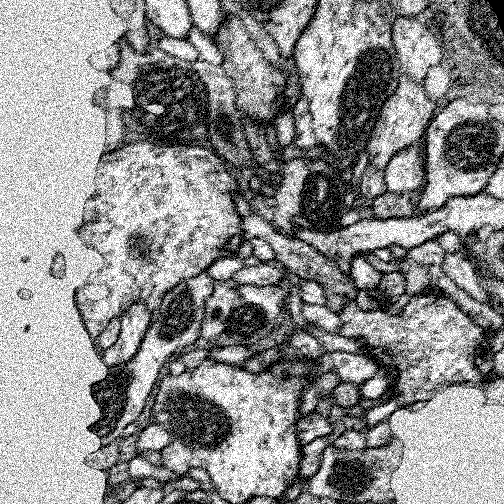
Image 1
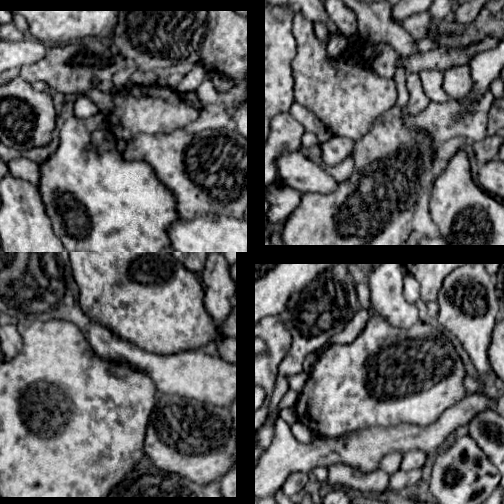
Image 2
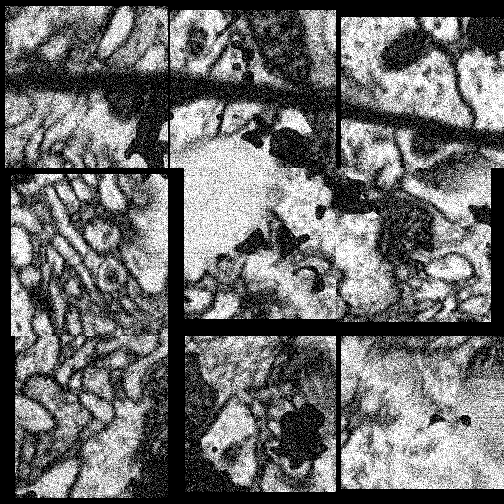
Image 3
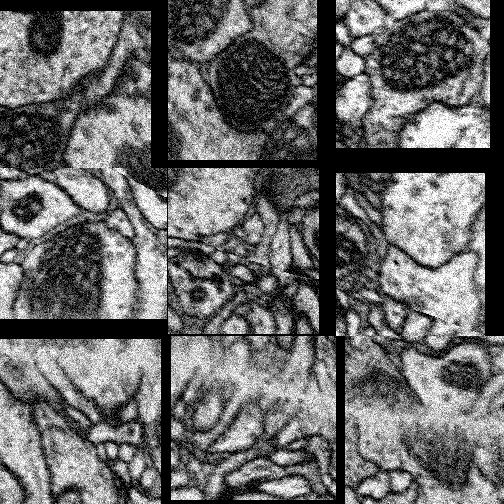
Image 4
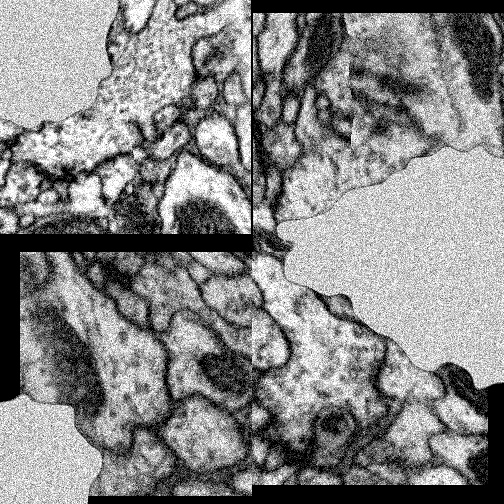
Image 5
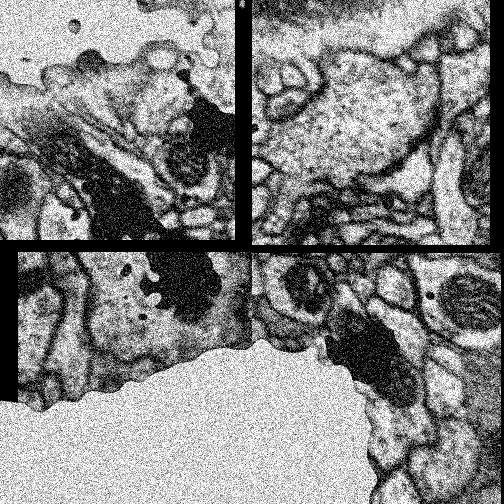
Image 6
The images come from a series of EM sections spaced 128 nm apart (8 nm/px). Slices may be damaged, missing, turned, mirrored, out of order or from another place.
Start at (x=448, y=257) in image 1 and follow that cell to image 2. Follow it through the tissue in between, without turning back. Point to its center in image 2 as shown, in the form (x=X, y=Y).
(x=343, y=171)

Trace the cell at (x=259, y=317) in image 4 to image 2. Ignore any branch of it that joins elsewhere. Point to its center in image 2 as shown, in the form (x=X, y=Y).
(x=466, y=14)

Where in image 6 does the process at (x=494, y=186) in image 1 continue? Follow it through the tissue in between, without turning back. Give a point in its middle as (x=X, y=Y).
(x=457, y=223)

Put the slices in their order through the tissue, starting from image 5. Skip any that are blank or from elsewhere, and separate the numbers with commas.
5, 6, 1, 2, 4, 3

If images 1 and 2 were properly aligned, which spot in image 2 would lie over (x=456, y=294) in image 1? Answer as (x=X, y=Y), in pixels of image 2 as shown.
(x=377, y=137)

